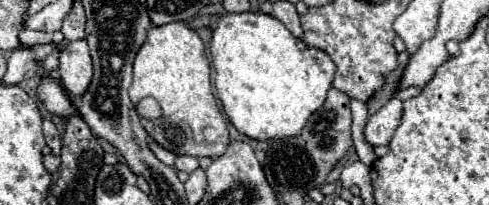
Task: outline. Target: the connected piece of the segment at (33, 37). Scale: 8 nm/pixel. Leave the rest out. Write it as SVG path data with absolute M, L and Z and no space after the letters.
M23 29L19 33L19 43L23 43L25 47L37 45L37 43L61 43L61 41L63 41L63 35L59 31L55 31L55 33L43 33L43 31Z

